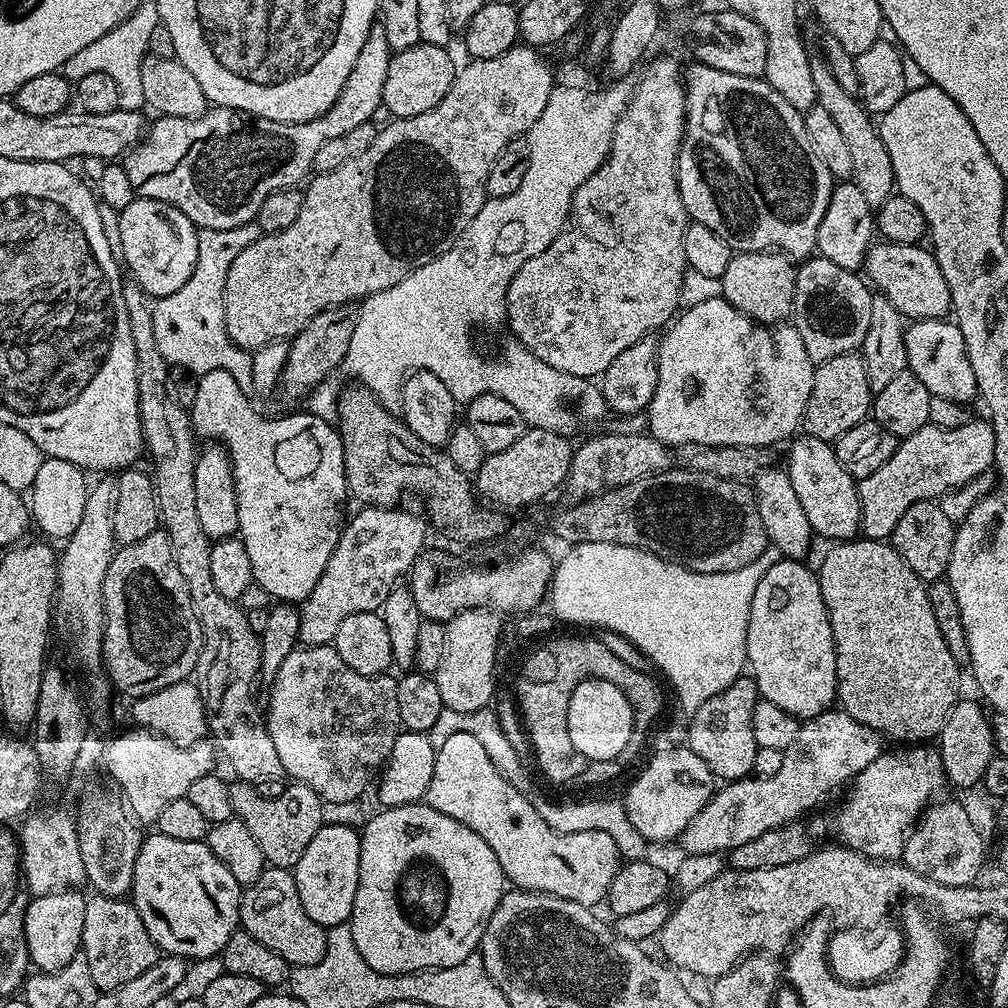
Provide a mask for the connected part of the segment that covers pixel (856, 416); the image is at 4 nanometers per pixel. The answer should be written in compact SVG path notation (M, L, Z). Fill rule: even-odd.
M856 352L838 354L838 358L830 358L817 364L812 374L810 394L804 402L803 431L814 438L834 442L842 434L846 434L850 426L858 426L869 419L872 398L866 366L860 354Z

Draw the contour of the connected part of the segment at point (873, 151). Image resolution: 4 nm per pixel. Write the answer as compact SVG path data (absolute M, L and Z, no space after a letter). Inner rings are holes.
M813 59L812 81L816 91L816 103L822 106L822 110L829 112L830 118L834 118L850 149L854 165L852 180L858 186L858 190L862 190L866 202L870 202L872 209L879 209L894 195L896 186L894 166L890 166L890 154L886 150L886 142L882 142L879 127L874 123L873 117L863 103L856 96L846 94L846 90L842 90L842 85L838 83L838 78L834 78L827 60Z

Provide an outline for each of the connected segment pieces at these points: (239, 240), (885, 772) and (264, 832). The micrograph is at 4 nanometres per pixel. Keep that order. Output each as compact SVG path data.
M256 222L234 226L234 230L199 229L196 233L198 262L194 274L190 274L174 294L159 297L152 304L154 342L158 342L158 351L168 365L183 368L189 374L224 370L226 374L234 374L234 382L249 394L256 392L252 381L252 352L237 346L226 330L224 291L230 262L234 262L234 258L238 258L238 254L242 254L242 250L246 250L246 246L260 235L262 231Z
M900 746L897 748L900 748L897 752L881 751L880 756L874 758L870 766L866 766L866 770L857 774L856 779L850 784L852 793L836 816L837 830L852 832L851 848L871 860L899 861L903 857L906 833L913 827L914 821L924 809L941 795L940 787L945 787L946 784L942 758L935 747Z
M233 779L228 785L230 790L230 806L233 817L250 829L252 835L262 850L265 861L273 868L295 869L298 858L302 858L306 846L314 839L314 834L325 820L323 810L325 803L314 790L305 784L289 783L278 798L262 798L255 784L246 780Z

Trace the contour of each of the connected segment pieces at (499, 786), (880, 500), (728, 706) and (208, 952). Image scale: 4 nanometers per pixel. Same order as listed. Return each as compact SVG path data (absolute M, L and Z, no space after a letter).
M454 734L436 754L427 804L434 810L470 826L494 850L507 883L526 892L544 892L589 906L603 901L622 863L614 838L602 830L562 834L540 817L531 799L519 792L494 766L474 734Z
M969 419L967 424L957 428L939 428L933 424L918 430L912 436L905 436L897 443L894 454L874 474L865 480L859 481L860 489L860 526L863 535L869 540L887 541L891 537L894 526L898 526L898 518L914 506L919 500L936 500L944 496L951 489L970 482L970 478L978 478L978 474L989 471L993 467L996 455L994 454L994 430L987 419Z
M742 674L726 690L714 694L691 713L692 721L687 721L687 747L692 749L706 766L710 766L713 777L720 782L742 780L753 775L754 754L754 706L761 694L751 675Z
M145 835L140 841L130 893L132 904L138 914L142 914L142 926L146 926L161 953L182 956L192 962L219 957L226 942L230 942L230 934L238 930L242 885L236 881L234 874L230 874L230 870L226 870L226 866L222 866L222 862L218 862L218 858L214 858L205 841L178 842L178 838L151 835Z

